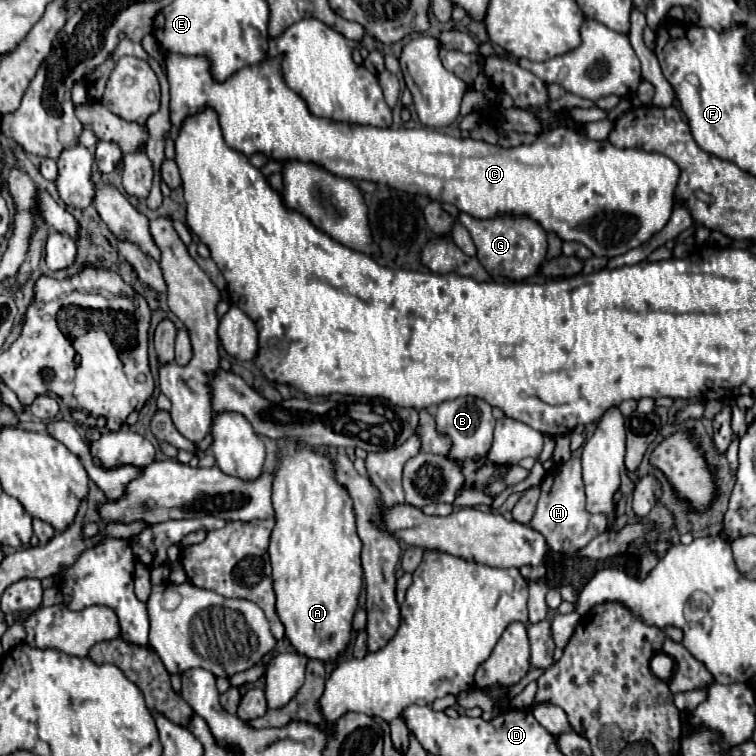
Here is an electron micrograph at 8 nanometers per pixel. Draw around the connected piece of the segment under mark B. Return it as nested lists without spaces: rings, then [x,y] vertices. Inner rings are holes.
[[[465,396],[465,398],[455,398],[439,404],[435,412],[435,424],[437,424],[437,432],[451,440],[451,450],[447,452],[451,460],[459,460],[459,462],[481,460],[487,456],[493,444],[495,418],[491,416],[491,406],[481,398]]]

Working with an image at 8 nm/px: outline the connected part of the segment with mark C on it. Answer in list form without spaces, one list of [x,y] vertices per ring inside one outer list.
[[[165,52],[167,78],[171,86],[169,116],[173,130],[181,126],[185,116],[199,112],[205,104],[215,108],[227,146],[245,156],[263,154],[269,160],[313,162],[339,178],[369,180],[395,190],[425,194],[437,202],[455,204],[461,212],[475,218],[493,218],[497,214],[527,214],[537,220],[547,232],[555,232],[561,240],[585,244],[595,256],[619,256],[647,242],[653,234],[665,228],[675,204],[675,186],[679,182],[679,166],[657,152],[623,150],[609,140],[595,142],[581,132],[555,128],[541,132],[529,146],[501,148],[471,138],[453,138],[429,128],[375,128],[319,118],[309,112],[307,102],[293,92],[281,74],[279,58],[265,58],[259,64],[245,66],[227,80],[219,82],[211,74],[211,62],[205,56],[183,56]]]

